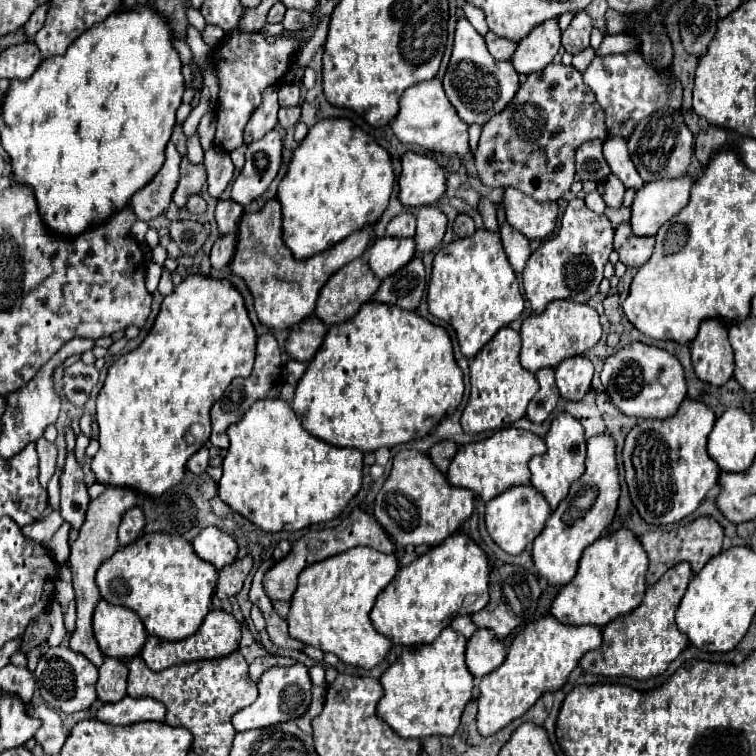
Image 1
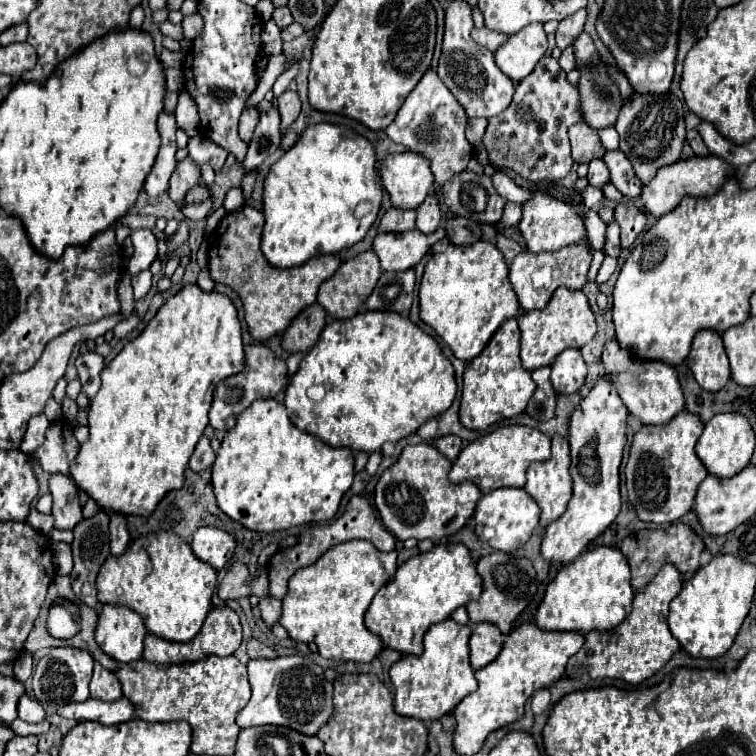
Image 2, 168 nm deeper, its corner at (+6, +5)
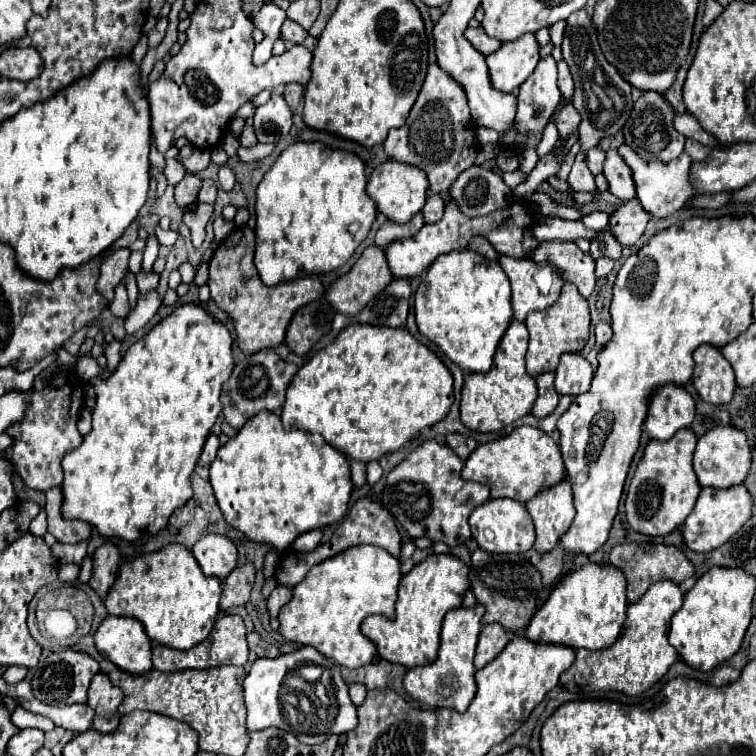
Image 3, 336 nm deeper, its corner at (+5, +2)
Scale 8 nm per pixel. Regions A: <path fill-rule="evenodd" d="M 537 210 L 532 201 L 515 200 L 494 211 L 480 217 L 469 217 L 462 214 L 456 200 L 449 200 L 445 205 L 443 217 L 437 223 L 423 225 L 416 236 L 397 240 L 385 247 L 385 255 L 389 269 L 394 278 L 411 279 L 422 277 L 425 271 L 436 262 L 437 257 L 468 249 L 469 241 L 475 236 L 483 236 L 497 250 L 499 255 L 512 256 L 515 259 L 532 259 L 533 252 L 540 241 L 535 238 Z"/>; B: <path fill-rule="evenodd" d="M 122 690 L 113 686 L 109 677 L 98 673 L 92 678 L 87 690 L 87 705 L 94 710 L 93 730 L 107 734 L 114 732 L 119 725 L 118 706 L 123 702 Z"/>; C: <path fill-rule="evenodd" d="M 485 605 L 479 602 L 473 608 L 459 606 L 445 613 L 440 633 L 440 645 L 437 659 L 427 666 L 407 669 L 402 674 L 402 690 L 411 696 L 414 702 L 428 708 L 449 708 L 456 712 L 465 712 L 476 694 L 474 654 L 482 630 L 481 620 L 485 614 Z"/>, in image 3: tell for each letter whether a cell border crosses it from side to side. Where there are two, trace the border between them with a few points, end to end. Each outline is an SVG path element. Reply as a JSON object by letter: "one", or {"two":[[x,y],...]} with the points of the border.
{"A":"one","B":"one","C":"one"}

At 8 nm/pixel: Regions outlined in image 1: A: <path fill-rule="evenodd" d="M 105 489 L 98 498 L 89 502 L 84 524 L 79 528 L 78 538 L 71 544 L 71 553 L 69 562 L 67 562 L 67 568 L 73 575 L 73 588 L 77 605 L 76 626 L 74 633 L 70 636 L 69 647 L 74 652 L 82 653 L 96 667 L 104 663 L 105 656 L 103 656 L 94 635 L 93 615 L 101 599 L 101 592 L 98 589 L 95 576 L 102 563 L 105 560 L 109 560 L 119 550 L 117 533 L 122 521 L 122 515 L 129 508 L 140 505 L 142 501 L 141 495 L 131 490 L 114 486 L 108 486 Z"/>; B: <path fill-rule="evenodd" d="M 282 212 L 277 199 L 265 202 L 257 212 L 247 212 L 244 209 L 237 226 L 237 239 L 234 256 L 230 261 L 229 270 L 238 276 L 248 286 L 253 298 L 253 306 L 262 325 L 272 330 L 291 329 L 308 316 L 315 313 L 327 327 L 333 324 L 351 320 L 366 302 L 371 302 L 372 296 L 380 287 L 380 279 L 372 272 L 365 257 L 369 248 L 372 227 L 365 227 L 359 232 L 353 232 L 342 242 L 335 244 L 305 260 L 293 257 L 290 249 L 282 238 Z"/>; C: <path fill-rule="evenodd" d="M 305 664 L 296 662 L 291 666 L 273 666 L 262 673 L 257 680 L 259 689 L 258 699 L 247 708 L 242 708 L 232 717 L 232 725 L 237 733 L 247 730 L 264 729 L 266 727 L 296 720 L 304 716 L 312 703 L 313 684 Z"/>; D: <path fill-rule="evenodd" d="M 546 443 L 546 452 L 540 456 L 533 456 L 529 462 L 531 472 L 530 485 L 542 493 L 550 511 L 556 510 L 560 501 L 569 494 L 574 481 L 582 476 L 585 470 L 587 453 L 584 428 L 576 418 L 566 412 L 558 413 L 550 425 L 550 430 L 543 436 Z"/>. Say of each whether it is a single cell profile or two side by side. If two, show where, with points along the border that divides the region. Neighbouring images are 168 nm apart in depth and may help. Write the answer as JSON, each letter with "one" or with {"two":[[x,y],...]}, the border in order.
{"A":"one","B":{"two":[[363,256],[345,263],[323,284],[316,298],[315,312]]},"C":"one","D":"one"}

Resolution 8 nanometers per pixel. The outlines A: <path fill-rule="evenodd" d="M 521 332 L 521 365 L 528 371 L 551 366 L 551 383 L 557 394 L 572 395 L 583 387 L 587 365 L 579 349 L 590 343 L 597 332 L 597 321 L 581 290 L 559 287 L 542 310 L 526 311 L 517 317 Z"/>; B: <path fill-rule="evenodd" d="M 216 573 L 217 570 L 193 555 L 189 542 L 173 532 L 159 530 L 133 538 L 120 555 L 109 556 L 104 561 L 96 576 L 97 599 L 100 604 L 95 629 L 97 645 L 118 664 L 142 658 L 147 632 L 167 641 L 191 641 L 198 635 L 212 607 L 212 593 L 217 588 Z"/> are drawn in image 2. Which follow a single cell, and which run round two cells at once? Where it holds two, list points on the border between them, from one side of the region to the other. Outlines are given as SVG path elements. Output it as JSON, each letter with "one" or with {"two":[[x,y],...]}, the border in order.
{"A":{"two":[[578,349],[574,347],[565,348],[551,362],[551,365]]},"B":{"two":[[100,605],[102,603],[123,604],[131,608],[140,616],[147,631]]}}

